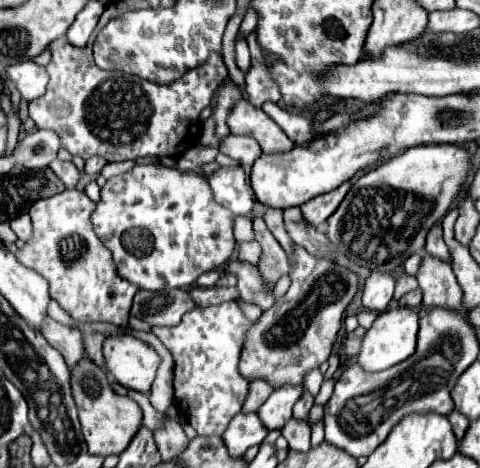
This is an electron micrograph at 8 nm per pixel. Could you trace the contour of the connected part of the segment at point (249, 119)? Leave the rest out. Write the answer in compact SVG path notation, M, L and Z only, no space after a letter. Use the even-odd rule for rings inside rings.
M247 100L237 102L237 106L231 110L229 130L231 134L253 136L263 148L263 154L279 154L295 146L261 108L251 106Z

